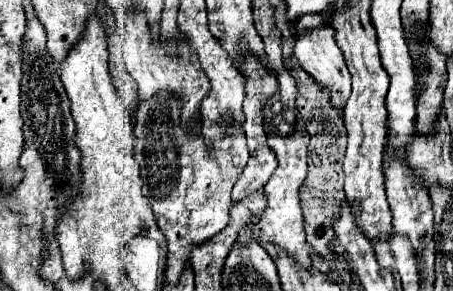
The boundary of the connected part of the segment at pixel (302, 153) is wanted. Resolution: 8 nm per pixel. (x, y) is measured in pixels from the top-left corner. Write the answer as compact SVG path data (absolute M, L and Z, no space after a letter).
M295 123L293 133L289 135L275 135L269 137L269 145L275 149L277 153L277 169L273 171L271 179L265 185L265 193L267 193L267 207L265 211L259 215L259 219L255 223L249 223L245 229L245 237L241 237L241 243L249 243L249 241L271 241L277 243L281 247L285 247L289 251L289 255L293 259L297 259L297 263L309 265L311 257L309 257L309 247L305 241L305 231L303 231L303 215L301 215L301 207L299 207L299 187L303 185L303 179L307 177L307 145L309 145L309 135L305 131L305 123Z

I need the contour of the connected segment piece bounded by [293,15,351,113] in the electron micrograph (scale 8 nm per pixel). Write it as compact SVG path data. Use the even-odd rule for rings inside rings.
M305 15L303 19L297 21L297 43L295 43L295 51L293 55L297 57L299 65L323 87L329 91L331 95L331 105L343 113L343 107L349 99L351 93L351 73L347 71L347 63L343 57L343 51L339 49L339 45L335 43L335 31L331 25L323 23L321 15Z

